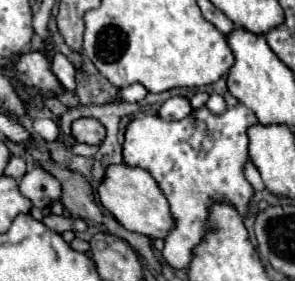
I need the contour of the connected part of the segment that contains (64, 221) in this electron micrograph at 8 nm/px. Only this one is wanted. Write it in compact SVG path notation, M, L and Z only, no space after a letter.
M48 215L42 221L44 221L46 227L50 227L56 233L64 233L64 231L72 229L72 225L74 225L72 217L64 217L64 215Z

